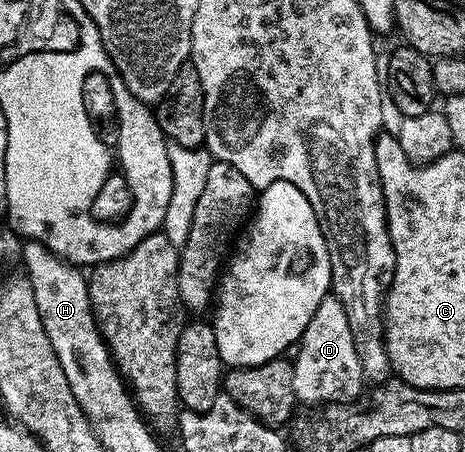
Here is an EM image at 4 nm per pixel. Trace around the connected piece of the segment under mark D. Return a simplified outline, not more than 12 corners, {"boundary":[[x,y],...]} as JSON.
{"boundary":[[339,298],[321,300],[298,343],[304,407],[350,402],[365,379]]}

